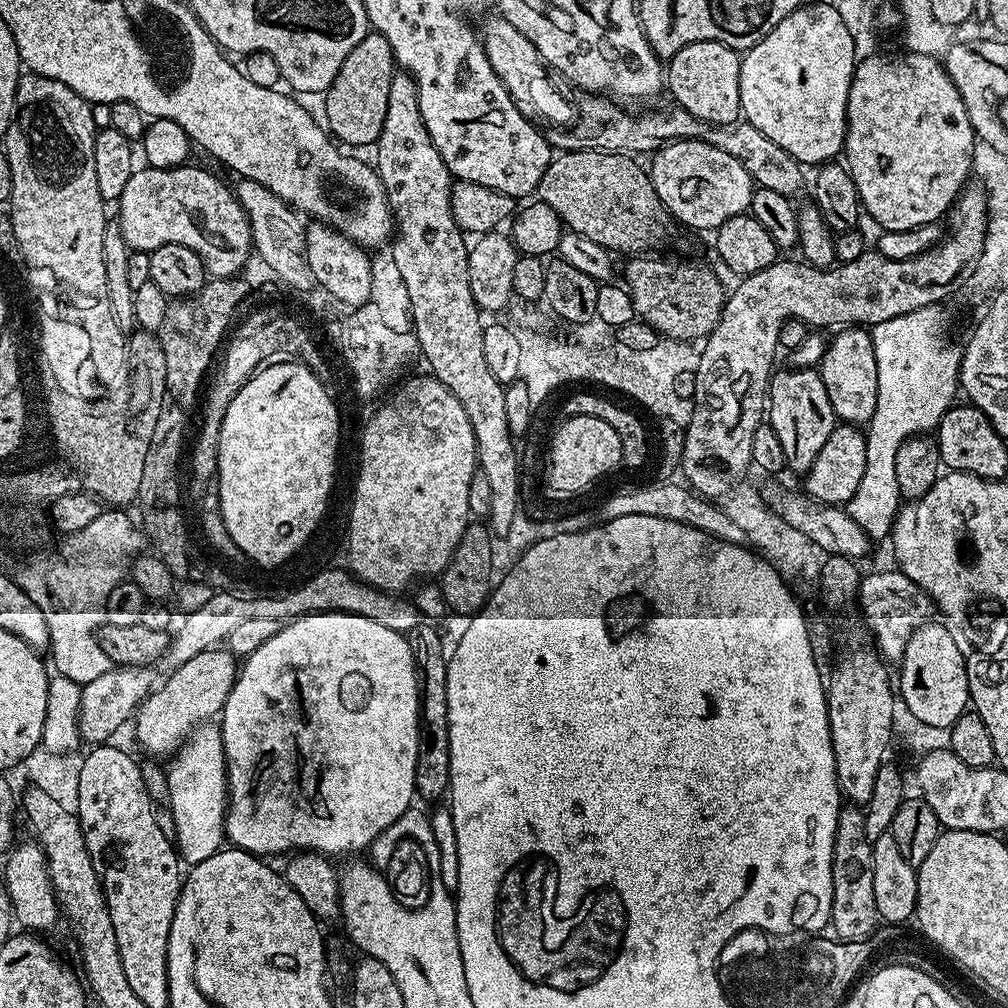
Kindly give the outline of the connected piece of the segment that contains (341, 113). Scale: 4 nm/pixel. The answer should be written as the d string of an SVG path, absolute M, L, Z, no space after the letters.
M369 30L346 54L346 62L342 62L342 70L334 78L328 91L323 93L324 118L327 131L341 145L353 144L360 148L363 144L375 145L376 139L382 134L382 122L386 122L386 105L390 99L390 82L392 75L398 70L398 65L390 42L381 32Z

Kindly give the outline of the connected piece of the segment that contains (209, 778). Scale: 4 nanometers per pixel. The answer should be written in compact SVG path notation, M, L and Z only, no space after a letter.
M204 722L180 745L168 768L168 804L176 827L174 844L185 865L206 862L225 843L224 813L228 810L228 770L224 767L224 747L219 727Z

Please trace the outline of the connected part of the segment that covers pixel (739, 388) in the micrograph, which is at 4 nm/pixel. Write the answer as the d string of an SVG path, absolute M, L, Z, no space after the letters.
M972 182L965 187L964 191L956 197L956 203L950 209L950 217L952 216L952 225L946 228L946 235L941 239L935 248L926 250L922 254L918 254L914 258L906 258L905 260L891 260L883 256L881 252L875 250L866 250L856 260L845 260L837 263L831 268L815 268L803 262L795 264L792 260L777 259L775 264L766 266L766 270L758 270L754 274L743 277L739 281L740 285L736 289L727 293L724 301L724 309L720 315L720 320L714 326L714 330L703 341L701 350L701 362L694 373L696 380L696 393L693 394L692 400L696 403L696 409L692 412L692 421L687 421L684 430L684 459L682 461L682 472L684 468L683 479L686 481L687 487L694 492L699 492L705 498L720 498L716 496L727 497L739 485L739 480L743 478L744 471L753 467L752 455L750 454L750 445L754 442L754 430L758 430L758 426L762 423L762 413L766 408L766 397L768 394L768 385L774 375L774 367L772 363L776 360L776 352L778 353L778 345L780 343L780 325L785 324L787 320L801 320L803 324L807 324L816 330L828 330L831 324L840 324L836 326L873 326L880 322L886 322L890 318L898 318L899 315L909 314L910 311L916 311L920 307L930 307L931 304L939 304L947 301L946 298L951 292L956 292L965 287L967 279L973 273L975 267L978 266L979 256L983 253L983 242L987 238L988 224L988 193L979 183Z

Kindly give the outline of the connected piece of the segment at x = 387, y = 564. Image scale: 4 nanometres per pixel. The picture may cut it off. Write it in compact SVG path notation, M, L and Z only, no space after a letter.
M431 374L416 376L408 380L372 417L364 428L364 437L360 440L360 473L356 476L356 493L352 496L352 513L348 516L348 563L347 567L353 577L379 591L400 594L403 588L411 589L421 578L436 578L452 561L454 550L468 529L470 513L470 482L478 475L478 457L476 455L476 435L474 426L470 426L470 418L466 418L466 410L458 398L447 386Z

